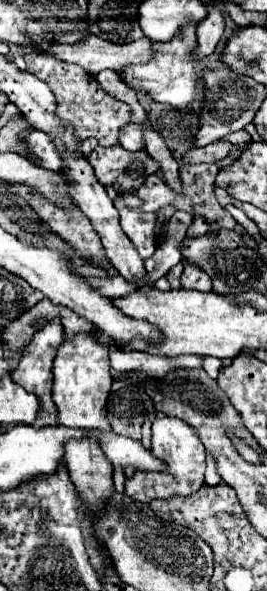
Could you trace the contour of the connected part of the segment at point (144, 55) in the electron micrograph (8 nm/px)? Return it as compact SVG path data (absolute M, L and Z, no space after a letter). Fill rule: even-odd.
M88 35L78 45L48 45L42 43L38 37L34 37L34 41L42 45L48 53L54 53L58 59L80 65L90 75L98 75L104 69L122 71L128 65L146 63L154 55L152 41L148 37L132 43L110 43L96 35Z

